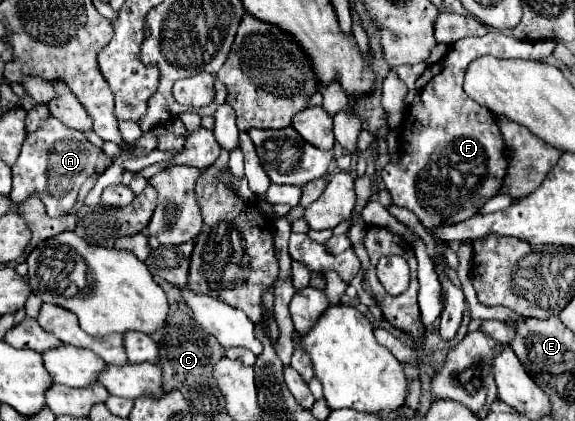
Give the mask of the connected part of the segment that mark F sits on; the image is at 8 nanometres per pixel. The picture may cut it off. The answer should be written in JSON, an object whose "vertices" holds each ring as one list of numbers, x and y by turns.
{"vertices":[[489,31,485,37,467,37,461,41,455,41,449,45,447,55,437,61,435,65,429,65,425,73,417,79,417,93,415,101,407,111,407,123,411,127,411,133,407,133,403,155,399,163,389,163,381,177,393,197,393,203,397,207,405,207,413,211,423,227,427,231,433,231,441,225,455,225,457,221,465,221,473,217,487,199,495,197,501,189,503,177,507,173,507,159,505,159,505,143,501,137,501,131,497,127,495,115,475,103,467,93,463,91,463,77,469,67,469,63,481,55,493,55,499,59,533,59,543,61,547,59,555,49,555,41,517,41,509,35,503,35,499,31]]}

